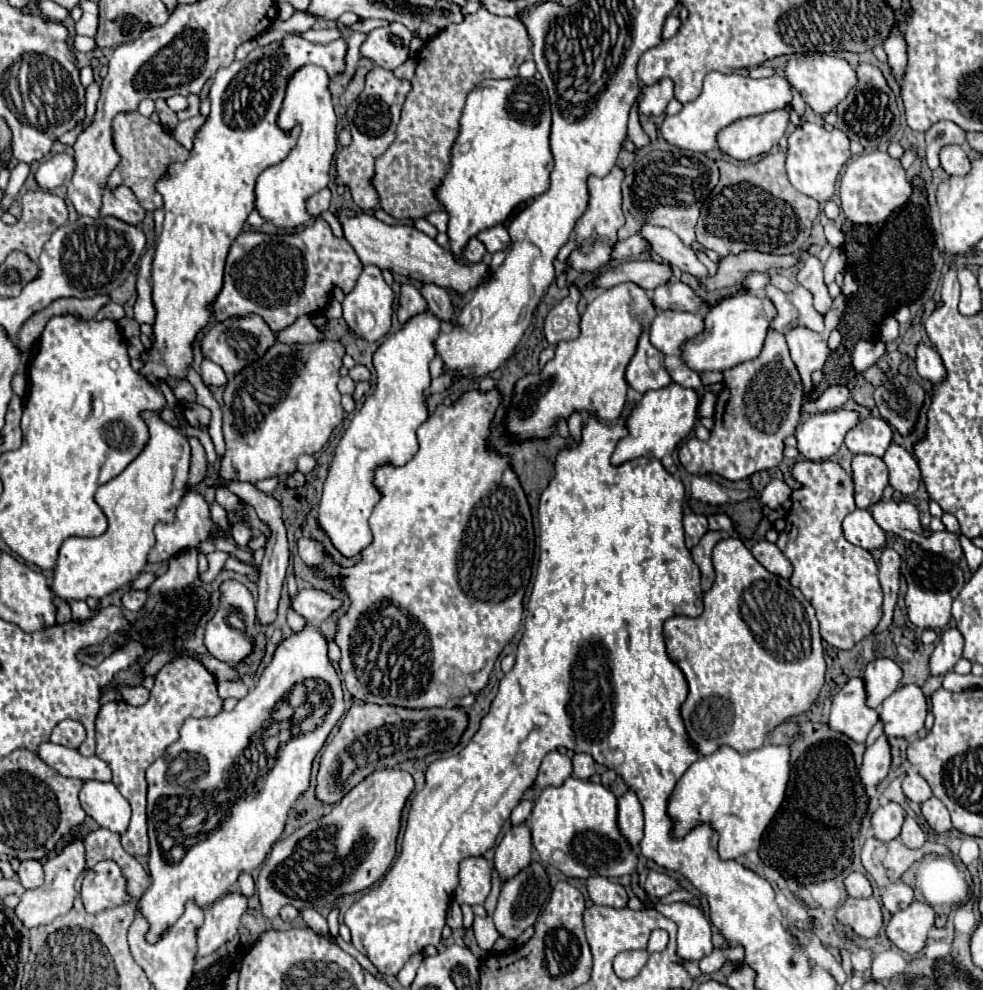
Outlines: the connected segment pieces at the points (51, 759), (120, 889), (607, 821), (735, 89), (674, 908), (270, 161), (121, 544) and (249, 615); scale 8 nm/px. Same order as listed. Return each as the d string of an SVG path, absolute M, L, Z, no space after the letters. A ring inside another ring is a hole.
M47 741L39 747L39 757L49 767L59 771L63 777L97 779L97 781L109 781L111 779L111 769L97 755L83 757L75 749L69 749L69 747L55 745L55 743Z
M111 859L99 861L87 871L81 883L81 897L87 913L101 913L131 901L131 895L127 893L127 879L121 867Z
M569 777L561 787L543 789L527 823L531 827L533 847L539 853L539 859L555 865L567 877L637 877L637 855L617 825L617 797L601 783ZM555 849L565 851L565 863L553 863L551 853Z
M711 71L705 77L701 95L695 101L685 103L677 115L665 117L659 131L665 137L665 141L671 145L697 153L707 153L717 147L717 133L727 125L731 125L733 121L775 111L779 107L785 107L787 103L791 103L791 91L787 81L781 79L779 75L767 79L751 79L739 73L725 75L719 71Z
M655 903L655 909L677 923L677 955L687 961L699 961L701 957L709 955L713 949L711 943L711 925L705 915L685 903Z
M287 35L283 41L271 43L267 47L253 49L243 61L233 61L229 67L217 71L209 99L211 113L209 121L199 129L195 137L195 147L185 163L175 163L169 169L169 177L161 179L155 187L163 195L165 221L161 235L157 239L153 269L151 269L151 287L153 287L153 305L155 305L155 321L153 321L153 337L151 347L143 353L143 367L139 371L153 387L159 387L159 381L167 381L173 377L175 381L187 379L187 373L193 365L193 343L197 333L207 327L213 303L223 287L223 267L229 253L231 243L243 231L243 225L249 213L255 209L255 181L257 177L271 165L281 163L295 145L299 129L291 133L283 133L277 127L277 113L283 101L283 91L287 83L287 75L305 63L321 65L329 77L343 71L347 43L345 39L331 41L327 45L309 43L301 37Z
M143 411L149 429L149 441L143 451L125 467L123 473L101 485L95 503L105 513L109 527L103 535L87 541L63 541L53 577L53 593L65 601L95 597L101 599L133 581L147 565L147 555L155 547L155 525L173 523L175 511L187 489L191 467L191 445L187 435L163 421L157 411Z
M225 581L221 585L221 607L217 609L215 617L207 623L205 631L205 647L207 651L231 667L237 667L247 655L253 651L253 633L255 633L255 601L245 585L237 581Z

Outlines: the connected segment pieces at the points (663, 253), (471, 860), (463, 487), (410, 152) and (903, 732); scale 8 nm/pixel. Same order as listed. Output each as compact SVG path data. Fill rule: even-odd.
M645 225L641 229L641 235L651 243L653 253L657 253L665 263L679 267L683 273L691 273L699 279L703 279L707 275L705 265L697 259L693 249L683 245L681 239L673 231L667 231L663 227Z
M467 857L459 863L459 889L455 891L457 903L485 903L491 891L491 867L483 857Z
M497 387L491 391L479 391L479 389L467 391L457 401L453 401L451 405L437 405L435 411L429 415L429 419L417 429L419 451L415 453L415 457L401 467L387 463L375 471L375 487L381 493L381 499L375 505L373 515L369 519L373 543L363 549L363 557L359 563L355 563L353 567L341 567L333 561L333 557L329 553L325 553L323 543L319 543L315 539L307 539L307 537L301 537L297 542L298 553L301 555L301 559L305 561L305 565L309 565L317 577L323 577L323 579L335 577L337 583L343 587L343 591L351 599L349 609L337 621L335 643L341 649L339 669L341 669L345 687L353 695L353 699L357 699L357 701L377 703L377 705L415 707L415 709L419 709L419 707L445 707L451 697L463 697L467 693L477 693L487 685L489 675L493 671L493 665L499 659L503 647L519 631L519 625L523 619L523 595L525 595L523 581L529 581L529 577L531 577L535 535L533 535L531 509L529 509L525 491L519 483L519 477L511 467L511 457L501 455L499 451L489 447L491 423L493 423L493 417L495 417L495 411L499 405L501 405L501 393Z
M487 9L467 15L459 25L447 25L423 45L395 141L375 159L371 185L379 195L383 211L395 219L419 219L443 209L435 191L449 173L451 149L459 137L459 119L467 95L485 79L517 77L519 65L529 53L531 41L525 25L513 17L491 15Z
M903 685L881 705L881 719L887 737L911 739L923 729L927 717L927 697L919 685Z

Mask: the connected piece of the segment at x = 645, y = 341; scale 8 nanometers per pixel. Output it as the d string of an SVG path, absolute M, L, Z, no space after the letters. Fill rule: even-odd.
M645 331L641 335L641 339L639 339L639 347L637 347L631 363L627 365L627 373L625 373L627 383L635 391L639 391L641 395L647 393L647 391L651 391L651 389L663 389L663 387L667 387L671 383L671 377L669 377L669 373L667 373L667 369L665 369L663 363L659 365L657 371L649 369L647 359L651 359L655 355L659 357L657 349L649 341L649 333Z

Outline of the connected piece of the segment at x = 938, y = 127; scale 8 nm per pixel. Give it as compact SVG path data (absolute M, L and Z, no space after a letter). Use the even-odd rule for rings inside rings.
M937 121L927 133L925 133L925 159L929 169L939 167L939 153L945 145L963 145L965 131L951 123L951 121Z

